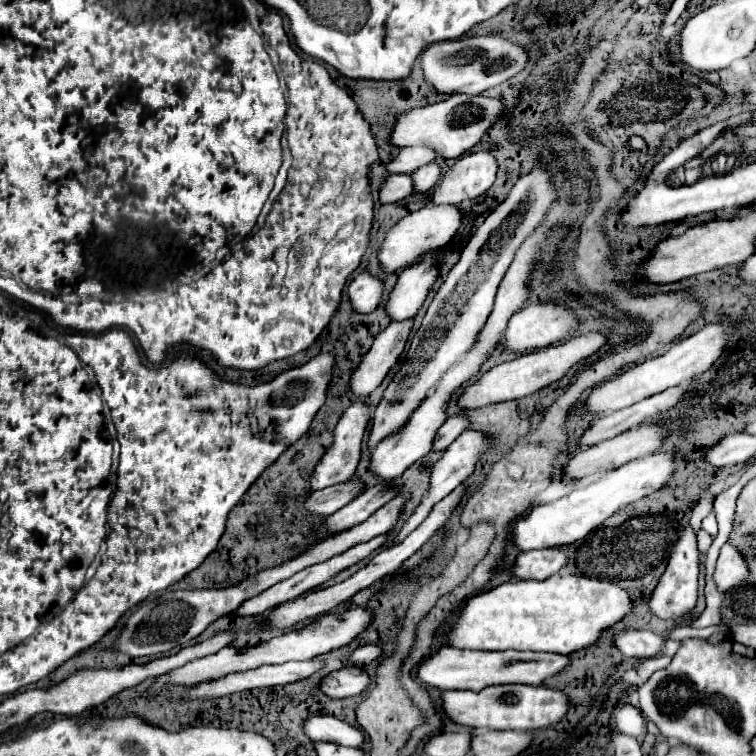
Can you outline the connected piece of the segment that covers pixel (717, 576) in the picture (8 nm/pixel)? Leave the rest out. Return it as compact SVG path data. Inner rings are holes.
M724 544L720 548L720 556L718 556L718 564L716 564L716 572L714 572L714 580L718 584L718 590L730 590L732 586L744 582L750 576L750 568L744 562L744 556L738 548L734 548L732 544Z

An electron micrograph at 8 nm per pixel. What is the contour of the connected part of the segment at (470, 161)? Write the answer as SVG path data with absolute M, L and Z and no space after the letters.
M490 152L466 154L442 176L438 188L434 188L432 204L460 204L478 198L494 184L496 174L498 162Z

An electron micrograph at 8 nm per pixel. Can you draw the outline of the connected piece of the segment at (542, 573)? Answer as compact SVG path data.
M562 548L546 550L528 550L522 552L514 564L514 576L528 580L546 580L552 574L558 574L568 564L568 556Z

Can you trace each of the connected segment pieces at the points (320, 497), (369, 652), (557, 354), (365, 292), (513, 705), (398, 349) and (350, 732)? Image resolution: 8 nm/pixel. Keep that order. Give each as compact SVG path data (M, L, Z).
M346 480L342 484L334 484L314 492L308 498L306 508L318 516L330 516L336 510L350 504L354 498L358 498L364 490L366 490L366 484L362 480Z
M360 646L360 648L356 648L352 652L350 660L356 666L364 666L364 664L370 664L370 662L378 660L380 656L382 656L382 648L380 646Z
M590 332L590 334L582 334L576 336L572 340L568 340L566 344L558 344L558 346L546 346L540 348L536 352L524 354L512 362L504 362L500 366L490 368L488 372L484 372L472 386L468 386L464 390L464 394L458 400L458 406L462 410L474 410L486 404L494 404L494 402L506 402L506 400L514 400L514 398L524 398L528 394L534 394L558 380L562 380L570 368L574 368L576 364L584 362L586 358L590 358L594 352L598 352L604 344L608 342L606 332Z
M360 272L348 286L348 296L358 312L372 312L382 304L384 280L372 276L370 272Z
M504 684L488 686L480 692L472 690L450 690L442 694L444 712L450 720L470 728L494 728L494 730L538 730L558 724L570 710L570 698L546 686L526 684Z
M412 318L402 322L390 322L376 338L370 352L362 358L360 366L354 370L350 380L352 396L368 396L374 388L382 384L386 374L394 364L398 364L408 336L412 332Z
M312 716L304 730L306 736L316 742L332 742L352 748L362 748L366 742L366 732L360 726L348 724L336 716Z

